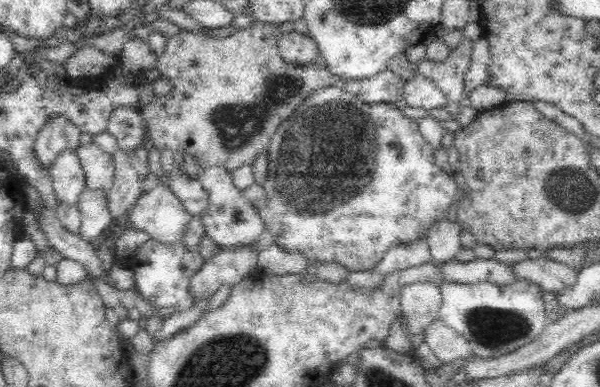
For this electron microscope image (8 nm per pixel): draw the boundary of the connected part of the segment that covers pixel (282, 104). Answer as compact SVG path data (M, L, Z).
M254 21L247 28L234 30L229 35L227 34L220 38L197 35L186 29L180 29L175 36L168 38L165 51L161 56L158 56L156 66L163 76L170 78L172 84L171 92L165 94L165 96L157 96L155 94L147 106L141 105L139 111L145 122L146 143L148 146L155 146L155 150L159 150L159 152L165 152L165 148L167 148L169 152L172 152L173 158L175 158L175 162L179 167L184 163L183 158L185 156L191 156L194 163L200 166L200 169L222 168L228 173L240 166L251 165L257 154L265 153L268 150L268 144L271 142L275 132L278 131L279 126L282 125L282 122L285 122L309 96L312 96L315 90L329 86L337 87L341 84L335 76L331 75L331 72L327 70L321 59L315 61L314 65L307 65L306 67L297 67L283 60L278 48L279 40L282 39L282 36L279 25Z

